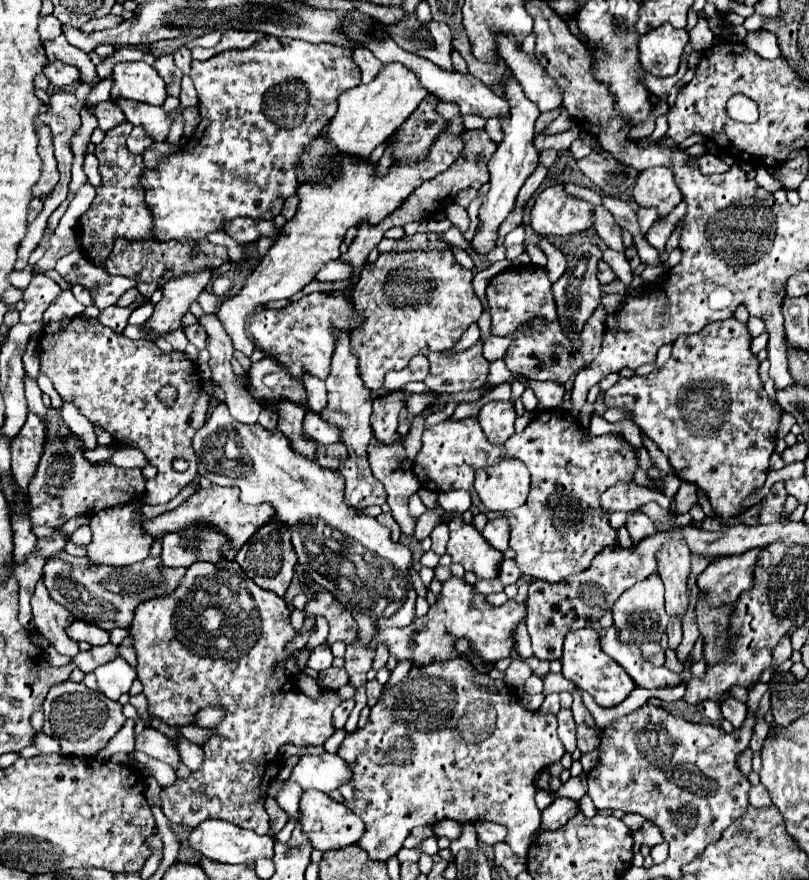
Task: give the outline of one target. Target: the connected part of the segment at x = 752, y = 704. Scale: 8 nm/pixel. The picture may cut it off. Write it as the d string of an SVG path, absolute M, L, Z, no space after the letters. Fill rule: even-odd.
M756 684L750 692L748 692L748 710L750 712L756 712L758 710L758 704L760 704L760 698L762 694L768 690L768 684Z

